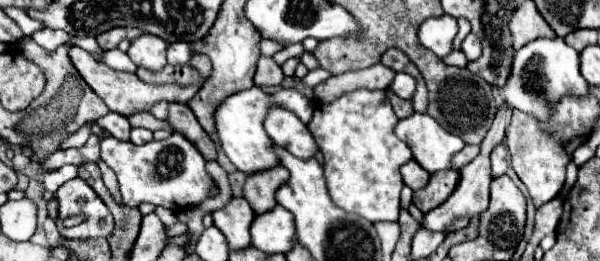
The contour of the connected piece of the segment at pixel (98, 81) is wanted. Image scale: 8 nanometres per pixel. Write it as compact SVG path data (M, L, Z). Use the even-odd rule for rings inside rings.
M70 48L68 56L70 56L70 62L74 64L74 68L76 68L76 70L80 72L80 76L84 78L84 82L104 100L104 104L106 104L112 112L118 112L118 114L124 114L124 116L132 116L132 114L136 114L136 112L150 110L150 106L156 104L156 102L160 102L160 100L166 100L166 102L182 102L182 104L188 102L188 100L198 92L198 88L200 88L202 82L210 76L210 70L212 70L208 56L196 54L196 56L190 58L188 66L192 66L194 70L198 70L198 74L200 74L198 82L194 82L194 84L190 84L190 86L174 86L174 84L170 84L170 86L148 86L148 84L142 82L136 74L116 72L116 70L112 70L112 68L96 62L96 60L94 60L86 50L82 50L82 48Z

